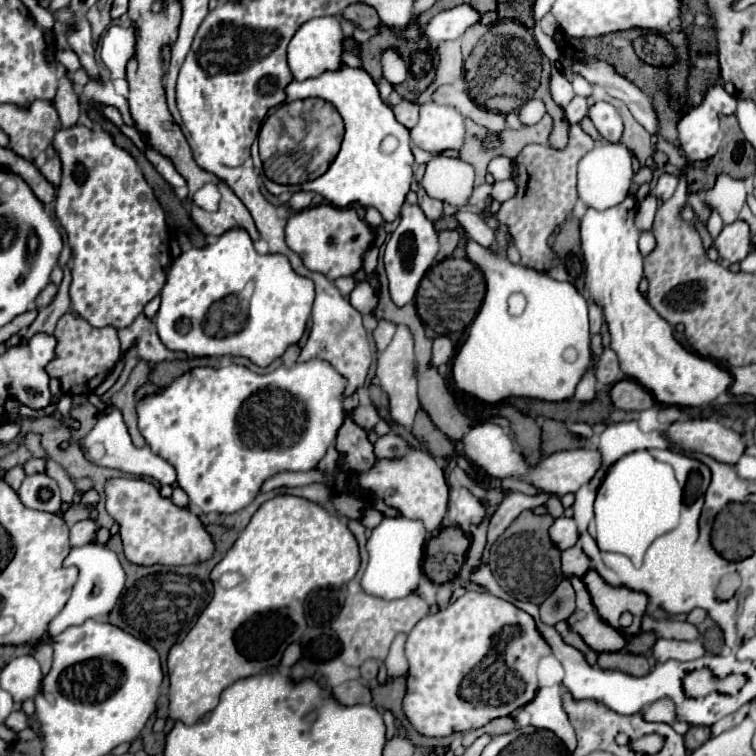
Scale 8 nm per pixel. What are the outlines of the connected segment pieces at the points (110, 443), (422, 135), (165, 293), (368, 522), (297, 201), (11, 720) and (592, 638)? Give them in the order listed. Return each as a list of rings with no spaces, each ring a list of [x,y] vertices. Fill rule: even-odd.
[[[114,409],[110,415],[99,417],[96,427],[80,441],[80,445],[84,447],[84,457],[94,465],[114,467],[114,469],[120,469],[120,471],[136,475],[136,477],[152,477],[160,485],[172,485],[176,481],[176,469],[166,459],[152,453],[150,447],[136,449],[132,445],[130,435],[126,431],[126,425],[124,425],[122,415],[120,415],[118,409]]]
[[[434,101],[424,103],[420,105],[420,121],[410,131],[410,139],[430,153],[460,149],[464,143],[464,117],[454,107]]]
[[[230,229],[214,245],[206,245],[202,249],[190,249],[182,253],[172,263],[160,297],[162,297],[162,305],[156,313],[156,327],[162,343],[168,349],[184,351],[192,357],[222,357],[222,355],[246,357],[258,367],[268,367],[270,363],[280,359],[290,345],[296,345],[300,341],[314,303],[314,283],[308,277],[296,275],[284,255],[272,255],[272,253],[260,255],[254,249],[252,239],[244,229]],[[248,281],[254,281],[252,283],[254,295],[250,293],[250,297],[244,299],[248,303],[242,303],[242,291]]]
[[[368,509],[368,513],[360,519],[362,521],[362,525],[364,527],[368,527],[368,529],[374,529],[374,527],[378,527],[380,525],[380,521],[382,521],[384,517],[382,517],[382,513],[380,511],[376,511],[376,509]]]
[[[298,191],[290,197],[288,205],[292,211],[302,211],[306,207],[310,207],[310,201],[312,201],[312,193],[310,191]]]
[[[14,711],[6,721],[4,721],[10,729],[14,729],[16,733],[24,731],[26,729],[26,723],[28,723],[28,715],[24,711]]]
[[[570,619],[570,627],[596,651],[622,651],[626,645],[624,635],[610,627],[608,623],[604,623],[604,619],[582,619],[582,621],[574,621]]]

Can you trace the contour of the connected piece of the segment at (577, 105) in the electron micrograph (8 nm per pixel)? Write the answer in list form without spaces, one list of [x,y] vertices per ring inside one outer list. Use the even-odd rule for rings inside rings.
[[[576,95],[576,97],[568,103],[568,107],[566,107],[564,111],[566,111],[566,117],[568,117],[570,123],[578,123],[578,121],[582,121],[582,119],[586,117],[586,111],[588,111],[588,99]]]

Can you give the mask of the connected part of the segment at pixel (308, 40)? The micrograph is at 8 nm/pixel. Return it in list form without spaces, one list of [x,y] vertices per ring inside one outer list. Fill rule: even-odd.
[[[316,17],[304,23],[300,31],[292,37],[292,43],[288,45],[288,65],[292,67],[292,75],[296,81],[304,81],[310,77],[318,77],[324,71],[338,71],[344,61],[344,31],[342,21],[338,17]]]

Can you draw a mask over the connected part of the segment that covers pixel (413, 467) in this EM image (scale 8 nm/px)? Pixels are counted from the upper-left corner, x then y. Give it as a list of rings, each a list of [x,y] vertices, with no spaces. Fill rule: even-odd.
[[[414,449],[404,459],[396,459],[392,463],[388,463],[388,459],[378,459],[376,467],[358,477],[358,485],[366,491],[374,491],[378,497],[388,497],[388,505],[396,507],[408,519],[422,521],[428,533],[440,529],[448,509],[448,483],[444,467],[424,449]]]

